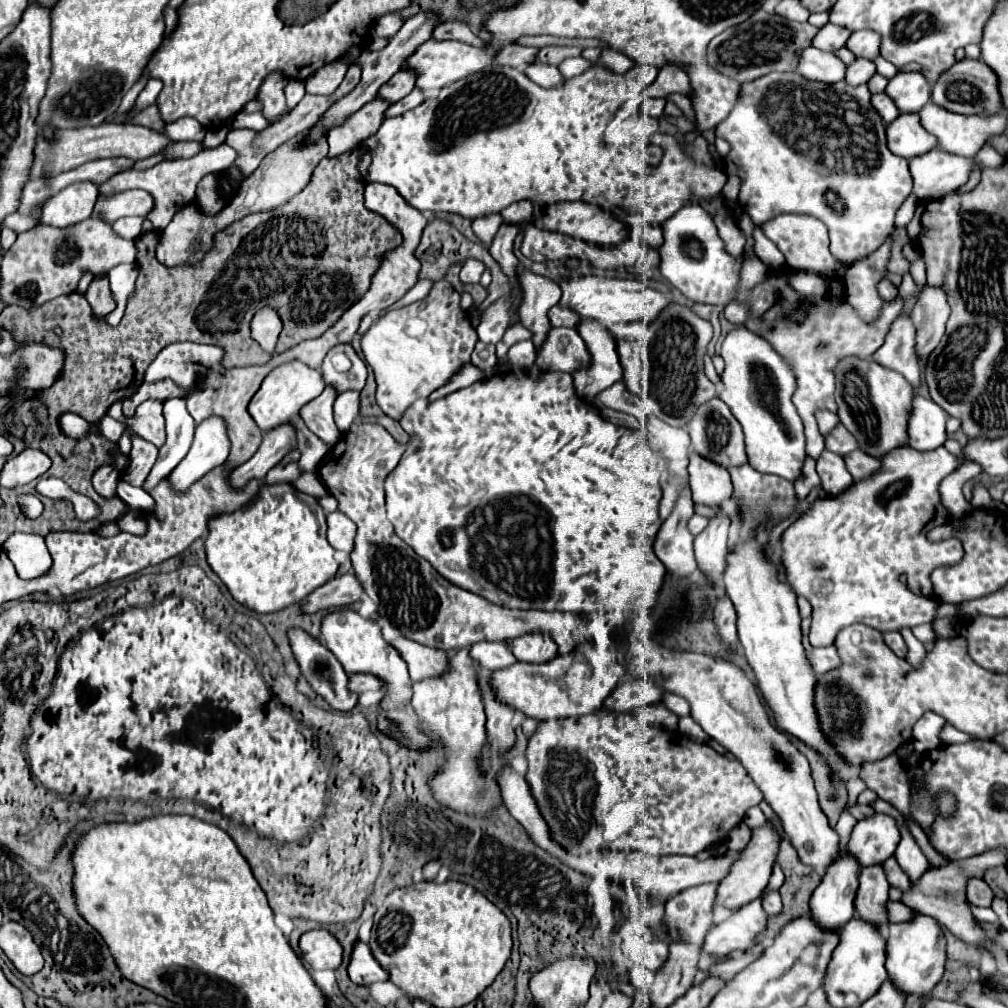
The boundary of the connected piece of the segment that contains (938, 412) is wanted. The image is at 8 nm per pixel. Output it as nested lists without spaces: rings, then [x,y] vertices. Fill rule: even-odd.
[[[913,400],[913,414],[909,418],[909,446],[923,452],[943,446],[947,418],[947,412],[941,406],[935,406],[933,400]]]

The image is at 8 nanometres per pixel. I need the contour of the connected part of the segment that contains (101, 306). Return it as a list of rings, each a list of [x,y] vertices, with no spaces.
[[[95,276],[91,286],[85,292],[85,298],[97,316],[103,316],[103,314],[109,314],[115,310],[115,302],[109,292],[109,278],[107,276]]]

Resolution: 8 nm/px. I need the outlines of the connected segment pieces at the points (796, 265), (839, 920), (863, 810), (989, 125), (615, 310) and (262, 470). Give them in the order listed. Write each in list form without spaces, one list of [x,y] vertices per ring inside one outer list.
[[[779,214],[765,224],[761,224],[763,234],[777,244],[777,248],[787,258],[787,266],[793,270],[815,270],[815,272],[829,272],[835,274],[841,264],[829,252],[829,236],[827,228],[821,220],[803,214]]]
[[[845,848],[841,850],[841,858],[835,858],[835,862],[831,862],[831,866],[825,870],[821,884],[817,886],[817,890],[811,896],[811,916],[815,918],[815,922],[819,926],[823,926],[827,930],[839,930],[851,920],[855,890],[859,886],[859,882],[857,882],[859,870],[861,870],[859,862],[855,858],[851,858],[851,854]]]
[[[851,804],[851,806],[845,806],[845,810],[849,814],[853,814],[857,820],[863,820],[863,818],[867,818],[867,816],[873,814],[873,808],[865,806],[865,804]]]
[[[933,102],[925,104],[923,110],[919,112],[921,116],[921,124],[925,126],[925,130],[929,130],[933,136],[937,136],[937,146],[945,152],[951,154],[963,154],[967,158],[973,158],[977,154],[977,150],[987,142],[987,138],[1001,134],[1005,130],[1005,120],[1007,120],[1007,112],[1003,114],[995,114],[995,118],[971,118],[971,116],[963,116],[963,114],[951,114],[949,110],[943,110],[939,106],[935,106]]]
[[[585,276],[585,278],[571,278],[561,282],[563,298],[561,306],[569,306],[579,316],[599,320],[607,326],[619,324],[619,322],[645,322],[651,324],[669,304],[669,296],[647,286],[639,280],[617,280],[617,278],[597,278],[597,276]]]
[[[291,424],[279,426],[279,430],[271,430],[271,434],[263,434],[263,442],[259,450],[239,468],[235,468],[229,476],[229,484],[237,490],[245,488],[245,484],[253,478],[263,480],[265,474],[295,446],[295,430]]]

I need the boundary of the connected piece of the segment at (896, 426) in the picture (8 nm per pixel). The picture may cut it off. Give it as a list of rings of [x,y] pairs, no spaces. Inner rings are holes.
[[[845,358],[837,368],[837,416],[855,436],[859,450],[873,458],[883,458],[887,450],[907,444],[907,414],[911,414],[911,384],[897,372],[879,366],[873,360]]]

